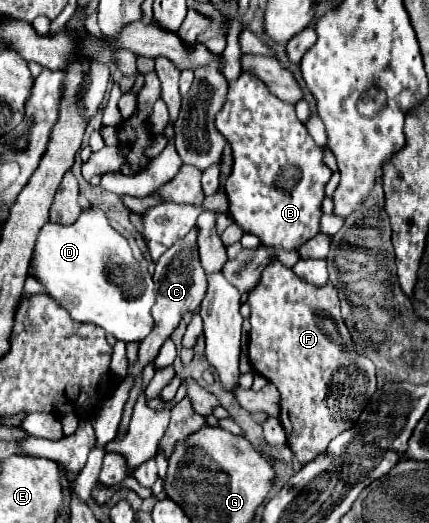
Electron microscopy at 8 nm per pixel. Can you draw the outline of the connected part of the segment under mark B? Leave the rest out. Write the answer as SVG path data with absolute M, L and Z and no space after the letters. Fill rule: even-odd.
M242 73L236 81L228 83L224 109L216 115L216 127L228 139L234 151L234 167L226 181L228 211L238 227L254 233L266 247L282 247L286 251L300 249L308 239L320 233L324 187L332 177L330 167L322 161L322 151L308 135L302 121L294 113L294 105L276 99L266 85L252 73Z

